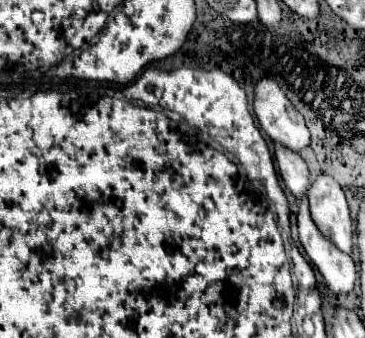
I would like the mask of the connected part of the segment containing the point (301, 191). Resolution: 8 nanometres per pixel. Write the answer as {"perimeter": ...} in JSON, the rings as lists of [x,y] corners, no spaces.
{"perimeter":[[[276,144],[276,160],[278,160],[278,170],[280,176],[290,190],[290,194],[302,202],[302,198],[308,198],[308,188],[310,188],[310,172],[302,156],[296,152],[282,148]]]}

